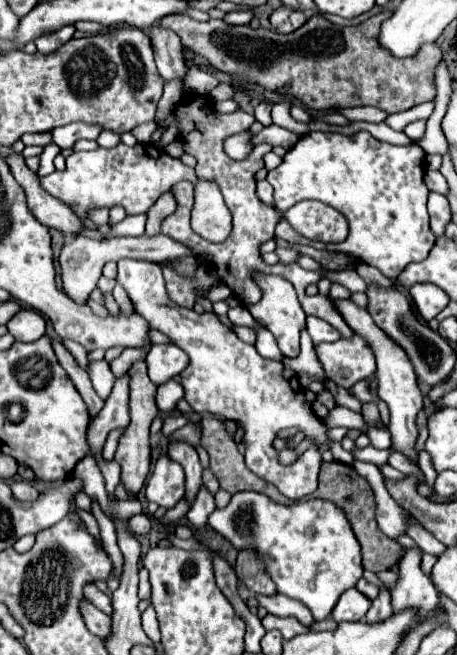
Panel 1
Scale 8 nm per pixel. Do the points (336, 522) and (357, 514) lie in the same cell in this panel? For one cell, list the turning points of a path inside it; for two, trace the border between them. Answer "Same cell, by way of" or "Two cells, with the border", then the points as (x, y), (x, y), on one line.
Two cells, with the border (308, 498), (331, 500), (344, 511), (360, 543), (364, 569)

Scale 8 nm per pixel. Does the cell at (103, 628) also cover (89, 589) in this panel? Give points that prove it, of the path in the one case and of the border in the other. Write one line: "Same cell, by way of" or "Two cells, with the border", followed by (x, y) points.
Two cells, with the border (85, 599), (91, 602), (95, 608), (107, 614), (107, 616), (111, 616)

